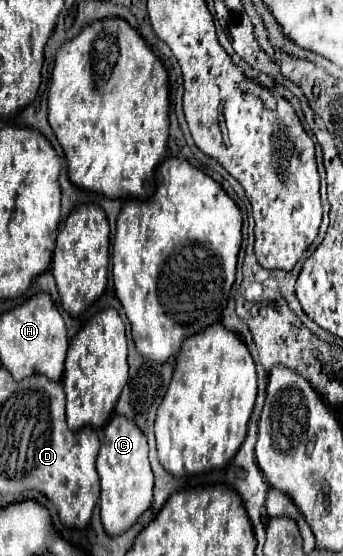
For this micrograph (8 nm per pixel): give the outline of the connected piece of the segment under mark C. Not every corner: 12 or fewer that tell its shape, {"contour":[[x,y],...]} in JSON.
{"contour":[[113,414],[97,456],[101,522],[129,530],[153,502],[147,438]]}

